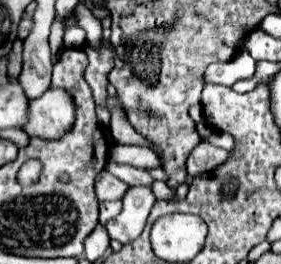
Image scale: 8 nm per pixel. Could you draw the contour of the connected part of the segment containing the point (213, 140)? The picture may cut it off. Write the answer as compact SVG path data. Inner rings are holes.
M214 132L210 138L206 138L210 144L214 146L220 146L220 148L226 148L226 150L232 150L234 148L234 136L228 136L228 134L222 134L222 132Z

